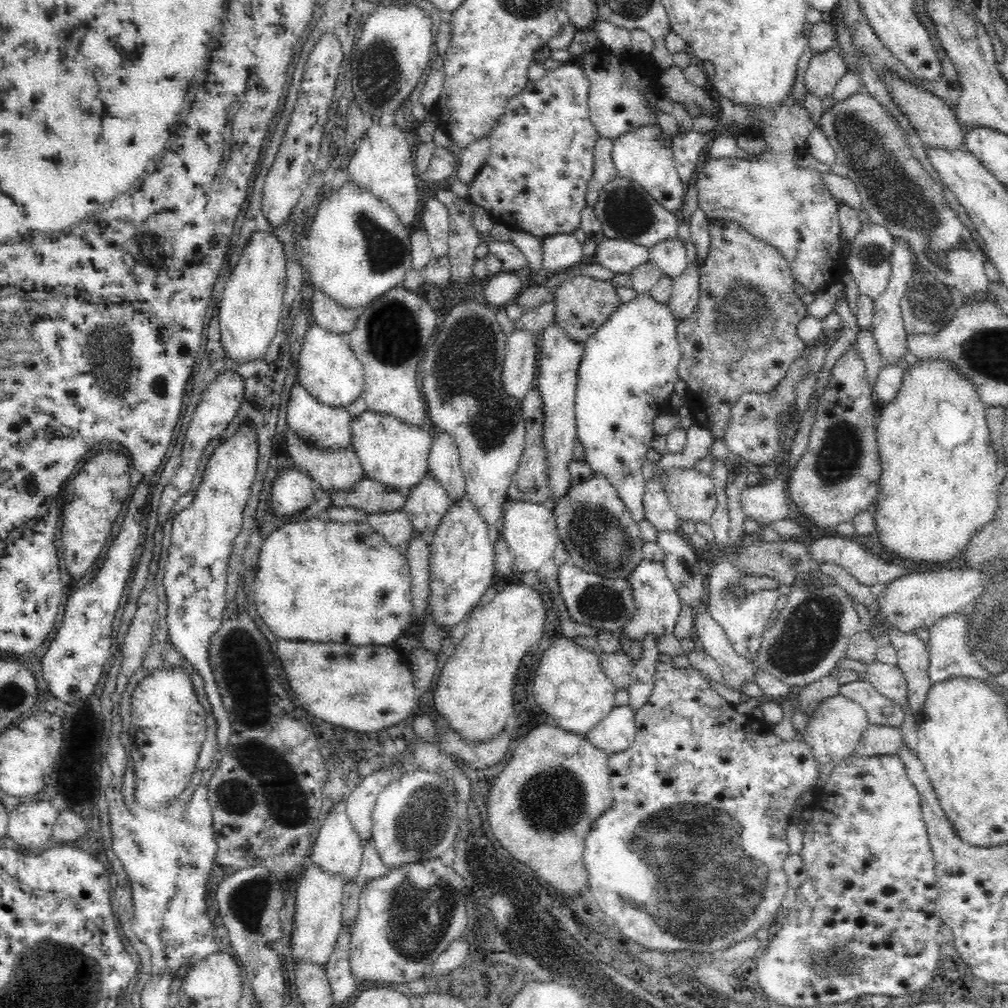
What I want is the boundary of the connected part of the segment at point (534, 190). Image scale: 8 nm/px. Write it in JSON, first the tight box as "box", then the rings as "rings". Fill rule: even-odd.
{"box":[468,63,617,239],"rings":[[[563,63],[556,69],[548,69],[540,79],[532,80],[527,78],[525,86],[519,90],[518,94],[514,94],[505,106],[504,114],[495,122],[492,131],[488,135],[491,140],[491,149],[489,157],[482,165],[482,168],[477,172],[472,182],[469,182],[469,197],[468,199],[482,208],[495,219],[495,222],[502,224],[510,232],[526,231],[538,238],[544,239],[553,234],[570,234],[575,228],[580,226],[580,213],[586,206],[593,207],[598,202],[600,190],[605,184],[608,184],[614,176],[617,176],[616,167],[612,162],[612,140],[606,137],[599,137],[596,127],[590,120],[589,115],[589,78],[586,76],[583,66],[578,66],[575,63]]]}

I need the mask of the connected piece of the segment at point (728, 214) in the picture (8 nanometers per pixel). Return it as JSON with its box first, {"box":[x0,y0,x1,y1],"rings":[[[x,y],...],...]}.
{"box":[695,90,847,292],"rings":[[[791,90],[778,106],[745,106],[755,119],[751,135],[762,138],[766,150],[752,158],[731,156],[702,164],[695,182],[699,207],[710,219],[737,222],[756,238],[771,244],[788,261],[798,284],[808,292],[820,291],[841,280],[847,257],[840,238],[840,200],[830,193],[822,172],[796,163],[808,154],[808,137],[818,126]]]}

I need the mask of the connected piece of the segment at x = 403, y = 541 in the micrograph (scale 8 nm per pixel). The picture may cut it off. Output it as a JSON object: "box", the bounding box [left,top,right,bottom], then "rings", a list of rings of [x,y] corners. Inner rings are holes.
{"box":[367,510,414,554],"rings":[[[380,510],[367,514],[367,522],[376,529],[394,548],[406,554],[410,534],[414,531],[409,516],[404,510]]]}

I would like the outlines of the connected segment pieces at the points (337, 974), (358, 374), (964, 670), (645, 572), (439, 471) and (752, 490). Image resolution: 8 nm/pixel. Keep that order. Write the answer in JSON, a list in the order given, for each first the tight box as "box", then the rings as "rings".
[{"box":[325,922,357,1004],"rings":[[[343,922],[342,928],[334,942],[335,946],[325,966],[329,978],[334,1004],[346,1002],[354,990],[357,982],[350,966],[350,939],[353,929],[353,922]]]},{"box":[296,320,365,407],"rings":[[[309,320],[309,323],[306,336],[300,342],[296,381],[322,404],[332,407],[348,406],[364,391],[365,369],[356,359],[350,345],[346,344],[344,336],[319,326],[314,320]]]},{"box":[926,611,994,686],"rings":[[[968,611],[954,612],[942,618],[938,618],[930,628],[928,628],[928,640],[926,640],[926,649],[928,649],[928,679],[936,684],[946,678],[954,678],[961,674],[970,678],[981,678],[984,682],[991,682],[993,686],[994,675],[990,674],[978,662],[978,659],[971,653],[971,648],[967,643],[967,634],[969,625]]]},{"box":[623,558,683,642],"rings":[[[643,558],[629,574],[628,579],[638,608],[635,615],[623,628],[625,636],[632,638],[634,642],[638,642],[646,634],[655,634],[658,637],[664,636],[664,634],[672,634],[683,606],[679,592],[668,578],[668,573],[663,563]]]},{"box":[428,429,466,503],"rings":[[[438,429],[433,436],[428,469],[446,489],[453,503],[466,495],[457,442],[445,430]]]},{"box":[740,478,792,525],"rings":[[[776,478],[762,486],[748,484],[742,490],[740,504],[747,518],[769,525],[778,520],[792,519],[791,500],[787,494],[787,485]]]}]

